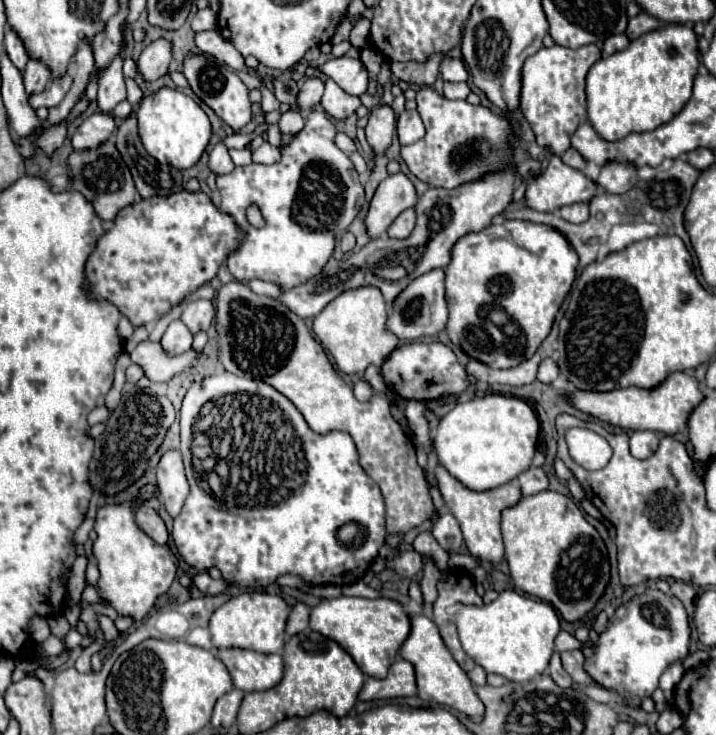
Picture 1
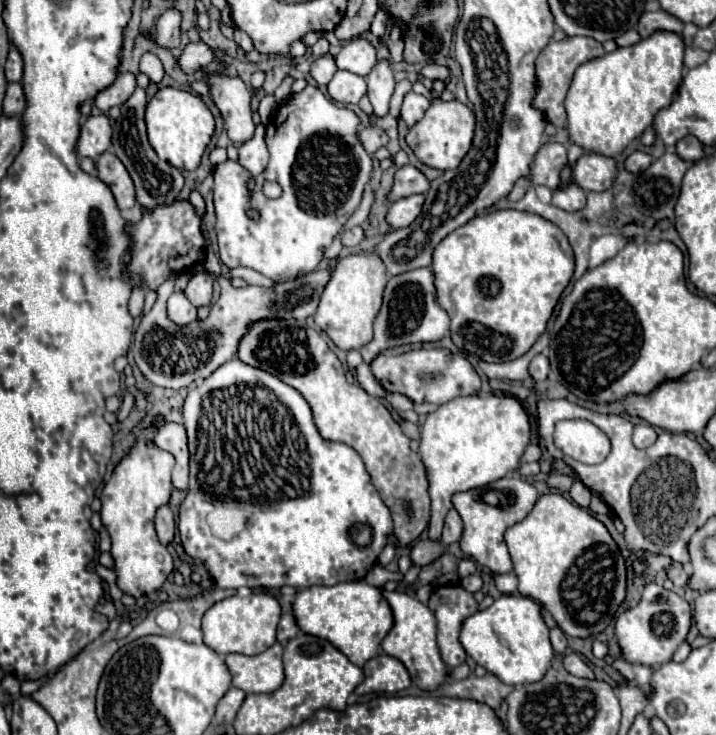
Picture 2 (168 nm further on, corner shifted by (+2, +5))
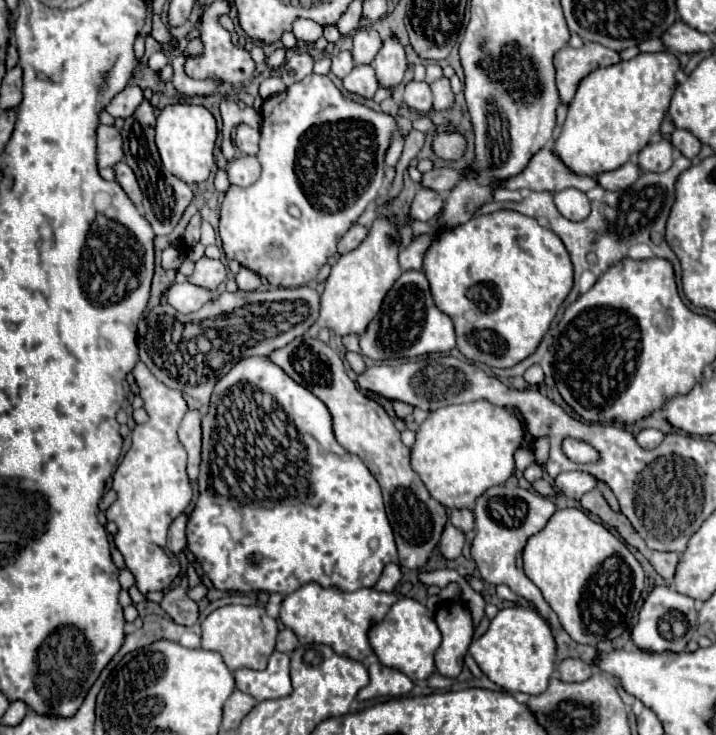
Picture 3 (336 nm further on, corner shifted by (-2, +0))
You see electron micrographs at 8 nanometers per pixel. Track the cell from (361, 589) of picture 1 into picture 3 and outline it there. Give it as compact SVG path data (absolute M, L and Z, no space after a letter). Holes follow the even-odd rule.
M401 597L380 622L372 624L368 638L378 660L384 666L400 670L412 682L426 680L434 672L434 652L440 646L442 636L434 622L434 614L424 604L412 598Z

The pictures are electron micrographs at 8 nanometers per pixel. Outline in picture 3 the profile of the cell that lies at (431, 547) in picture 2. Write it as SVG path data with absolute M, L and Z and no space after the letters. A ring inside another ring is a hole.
M450 522L446 524L446 530L442 534L442 542L440 542L440 552L448 558L448 560L454 560L462 554L462 548L464 548L464 532L454 528Z

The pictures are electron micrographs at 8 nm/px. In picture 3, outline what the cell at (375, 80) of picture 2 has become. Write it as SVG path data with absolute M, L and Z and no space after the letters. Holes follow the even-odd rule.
M390 36L382 42L382 48L378 50L376 58L372 60L372 66L378 74L378 82L382 86L398 86L406 72L406 54L404 46L400 44L398 36Z

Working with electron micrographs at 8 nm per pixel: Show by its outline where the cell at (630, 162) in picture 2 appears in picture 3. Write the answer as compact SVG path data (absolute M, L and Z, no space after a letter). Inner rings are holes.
M660 140L656 144L648 144L640 154L638 154L638 164L640 168L648 172L666 172L672 162L674 162L674 146L670 140Z

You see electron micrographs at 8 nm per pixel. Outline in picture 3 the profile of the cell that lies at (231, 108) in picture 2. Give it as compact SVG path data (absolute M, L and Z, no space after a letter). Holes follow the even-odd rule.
M240 124L236 128L236 136L234 136L234 144L244 152L244 154L250 154L254 156L258 152L258 142L260 142L260 132L246 126L246 124Z

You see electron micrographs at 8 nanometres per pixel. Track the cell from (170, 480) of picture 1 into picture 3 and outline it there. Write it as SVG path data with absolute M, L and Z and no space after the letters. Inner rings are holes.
M188 410L180 430L178 430L180 442L184 444L188 452L188 476L194 482L198 478L198 466L200 466L200 446L202 446L202 418L198 410Z

